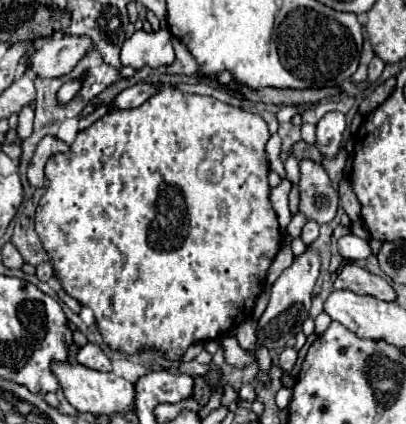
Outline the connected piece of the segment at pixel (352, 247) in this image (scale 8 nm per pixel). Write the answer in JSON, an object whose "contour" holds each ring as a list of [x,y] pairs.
{"contour":[[[346,234],[338,240],[338,252],[346,258],[346,260],[366,260],[372,250],[370,250],[370,242],[364,238],[358,238],[356,234]]]}

